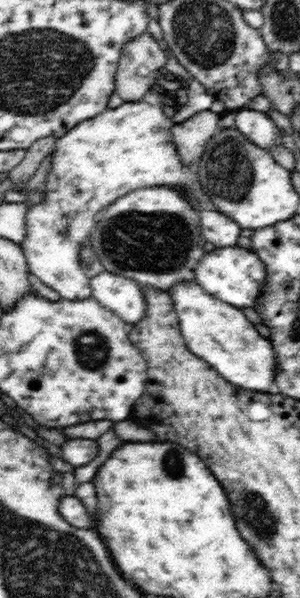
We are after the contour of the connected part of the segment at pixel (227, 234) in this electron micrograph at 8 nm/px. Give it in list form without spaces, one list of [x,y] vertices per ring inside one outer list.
[[[200,210],[199,216],[201,233],[205,240],[210,241],[216,247],[236,246],[238,237],[241,235],[241,227],[236,225],[236,221],[212,210]]]

